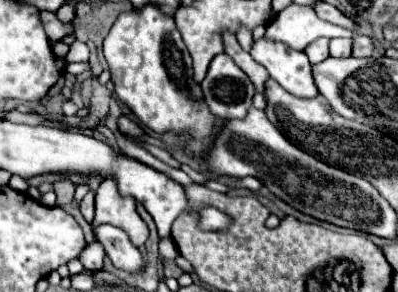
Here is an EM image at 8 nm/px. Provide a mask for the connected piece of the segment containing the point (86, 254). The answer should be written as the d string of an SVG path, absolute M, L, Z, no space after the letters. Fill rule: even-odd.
M98 241L86 245L86 249L82 251L82 257L80 257L84 269L90 269L90 271L102 271L104 267L104 251L102 247L98 245Z

